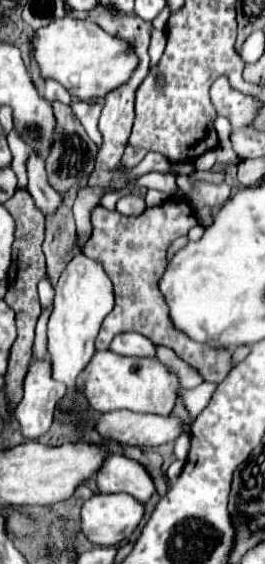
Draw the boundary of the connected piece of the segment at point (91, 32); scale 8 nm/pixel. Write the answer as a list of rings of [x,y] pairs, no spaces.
[[[70,16],[54,20],[34,32],[34,58],[40,64],[44,78],[54,78],[78,100],[104,98],[106,92],[126,84],[134,66],[138,66],[138,58],[124,40],[104,32],[90,20],[74,20]]]

